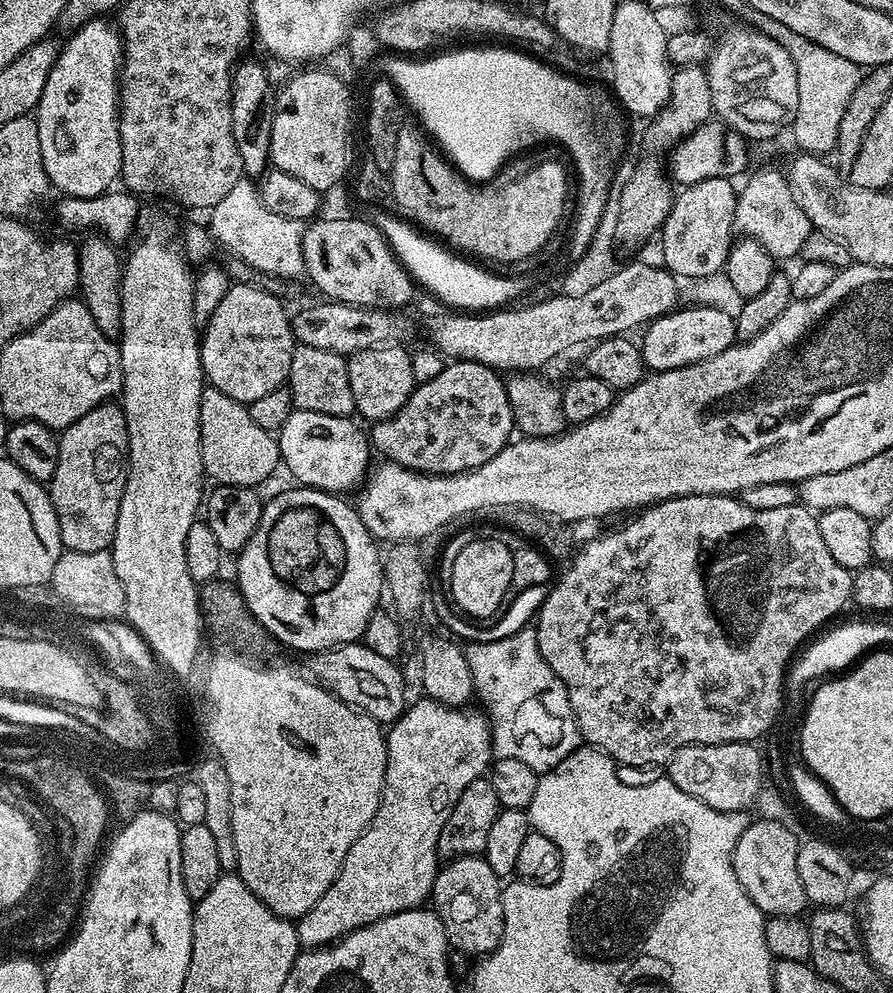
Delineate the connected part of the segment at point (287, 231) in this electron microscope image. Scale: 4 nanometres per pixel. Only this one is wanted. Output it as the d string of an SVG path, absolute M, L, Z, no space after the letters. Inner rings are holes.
M242 182L218 202L218 206L210 209L212 224L210 232L215 243L229 244L231 255L238 260L245 260L249 269L261 268L272 278L287 277L288 264L284 261L284 244L299 246L304 237L305 225L298 220L278 218L278 214L270 214L262 202L257 185L252 182Z

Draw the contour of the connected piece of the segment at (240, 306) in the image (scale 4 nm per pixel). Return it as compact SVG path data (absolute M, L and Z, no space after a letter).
M236 282L229 287L226 298L218 302L218 310L214 310L210 322L203 325L200 342L200 361L204 367L205 381L245 406L254 402L254 398L263 398L265 394L270 394L270 390L285 387L292 352L297 345L296 337L292 335L290 312L284 309L281 297L269 292L267 287L260 285L259 288L252 283Z

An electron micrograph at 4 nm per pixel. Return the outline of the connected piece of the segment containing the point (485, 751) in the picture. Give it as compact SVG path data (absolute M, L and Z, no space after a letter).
M419 698L407 705L404 713L393 720L386 732L388 757L384 793L368 828L350 846L340 867L338 878L318 898L318 902L305 916L295 921L296 933L305 949L322 948L335 944L355 928L365 928L384 916L421 907L431 897L438 871L438 834L450 818L450 810L462 798L462 790L470 782L481 779L489 771L494 759L492 726L483 711L475 712L472 706L448 708L437 700Z

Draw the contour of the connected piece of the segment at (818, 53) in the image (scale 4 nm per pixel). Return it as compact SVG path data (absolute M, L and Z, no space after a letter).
M752 12L750 18L751 27L778 41L794 62L794 70L798 74L798 110L792 119L790 131L800 147L797 149L804 154L831 153L836 147L838 130L846 114L846 106L850 106L850 98L854 98L854 90L858 90L860 85L862 68L849 59L839 57L838 54L807 41L801 35L794 34L789 27L764 14Z

